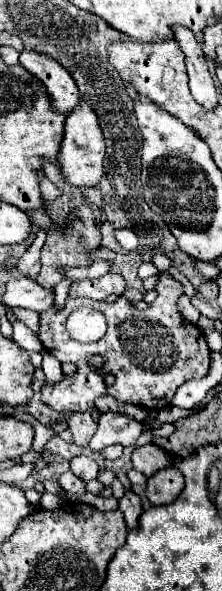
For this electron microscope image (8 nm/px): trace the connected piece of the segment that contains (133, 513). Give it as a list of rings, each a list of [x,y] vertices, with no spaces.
[[[126,491],[126,495],[118,501],[118,511],[124,515],[128,529],[134,529],[138,525],[138,517],[142,513],[140,497],[134,491]]]

